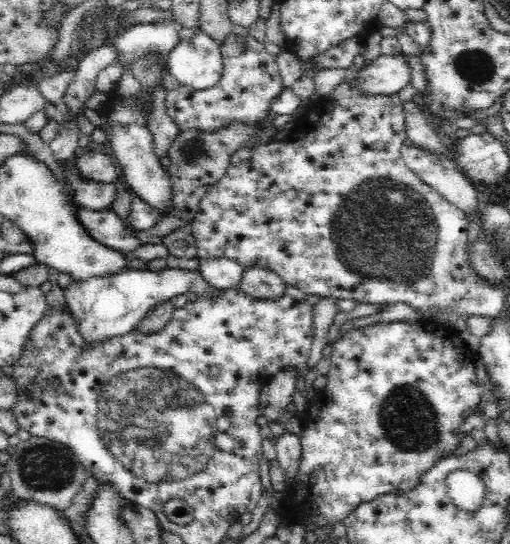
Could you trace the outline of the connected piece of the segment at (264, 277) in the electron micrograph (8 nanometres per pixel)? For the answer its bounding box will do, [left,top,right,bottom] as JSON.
[238,268,286,300]

